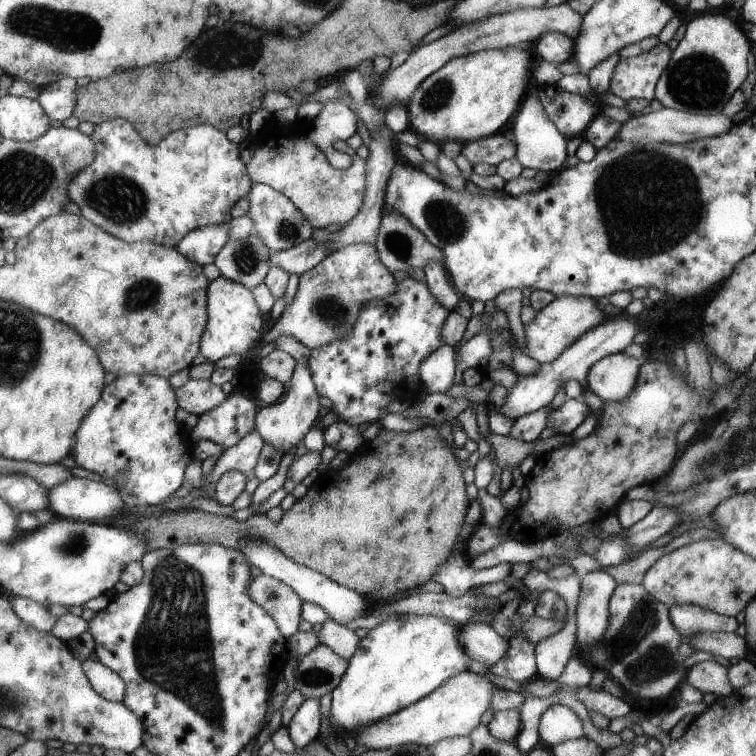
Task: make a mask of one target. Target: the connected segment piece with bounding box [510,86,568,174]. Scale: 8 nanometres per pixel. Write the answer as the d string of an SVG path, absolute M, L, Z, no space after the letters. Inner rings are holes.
M533 86L533 92L528 93L527 98L523 100L519 110L516 111L516 120L513 120L510 129L515 136L513 140L517 146L516 158L523 168L554 174L565 166L564 160L568 156L566 138L560 134L556 125L548 118L537 97L537 86Z

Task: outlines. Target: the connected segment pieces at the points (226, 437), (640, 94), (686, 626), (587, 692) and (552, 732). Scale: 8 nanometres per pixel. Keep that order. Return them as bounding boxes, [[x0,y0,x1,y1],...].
[[190,392,257,449],[609,42,672,101],[670,605,739,637],[575,685,632,721],[539,703,585,749]]

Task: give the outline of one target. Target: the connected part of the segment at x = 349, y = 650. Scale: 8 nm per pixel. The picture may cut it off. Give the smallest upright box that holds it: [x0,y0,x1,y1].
[316,619,360,659]

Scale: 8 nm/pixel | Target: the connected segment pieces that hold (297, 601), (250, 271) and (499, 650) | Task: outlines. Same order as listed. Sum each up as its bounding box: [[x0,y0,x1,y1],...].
[[248,573,302,636],[214,230,271,288],[459,621,509,667]]

